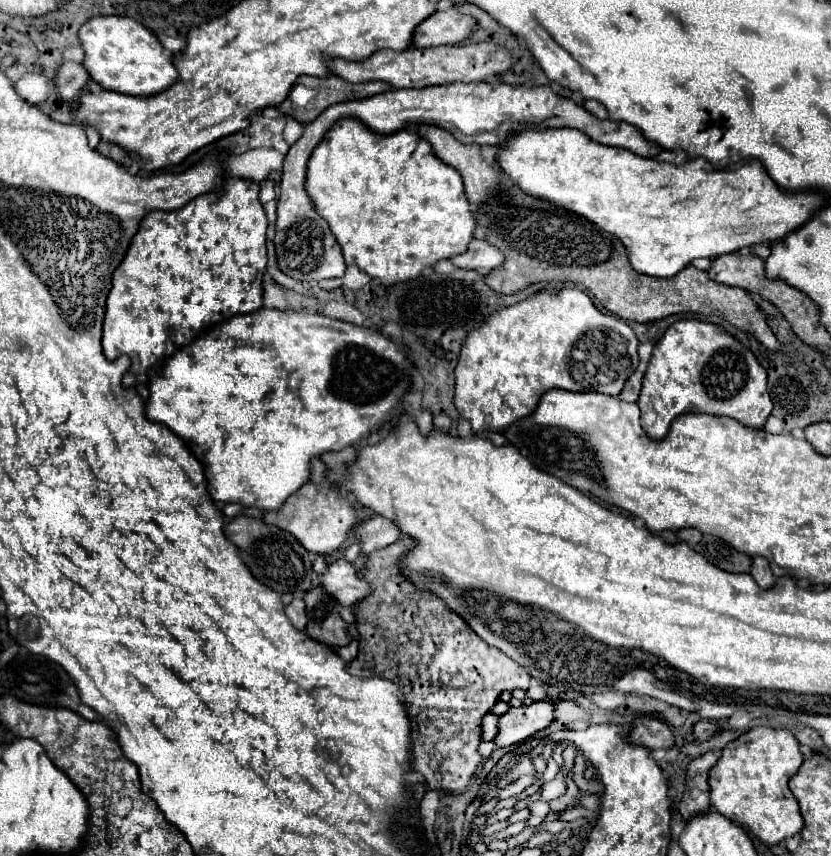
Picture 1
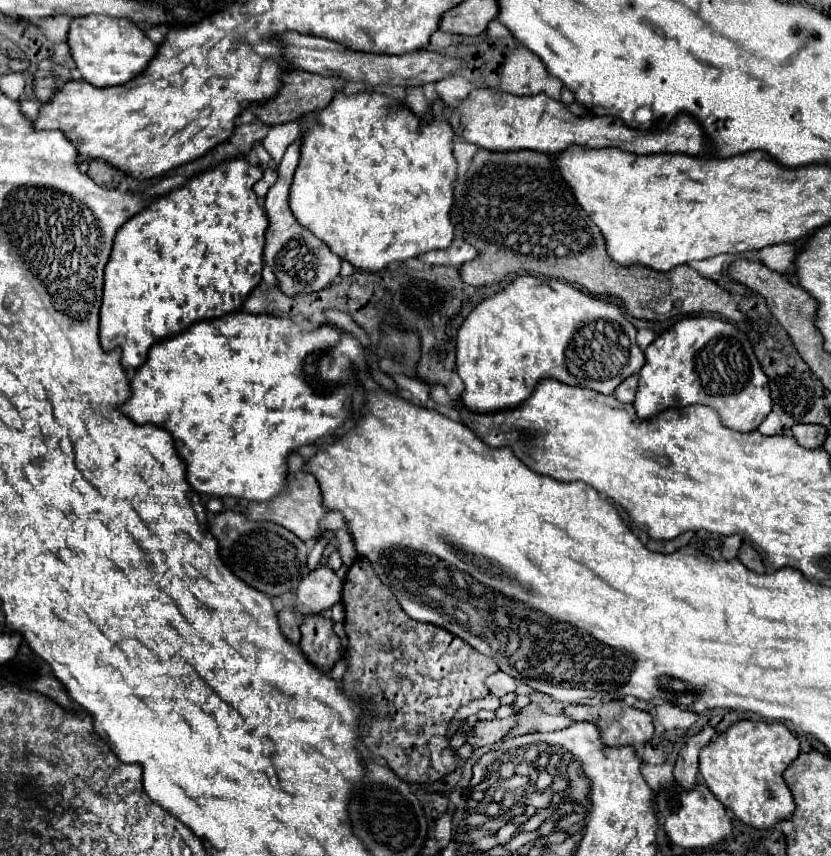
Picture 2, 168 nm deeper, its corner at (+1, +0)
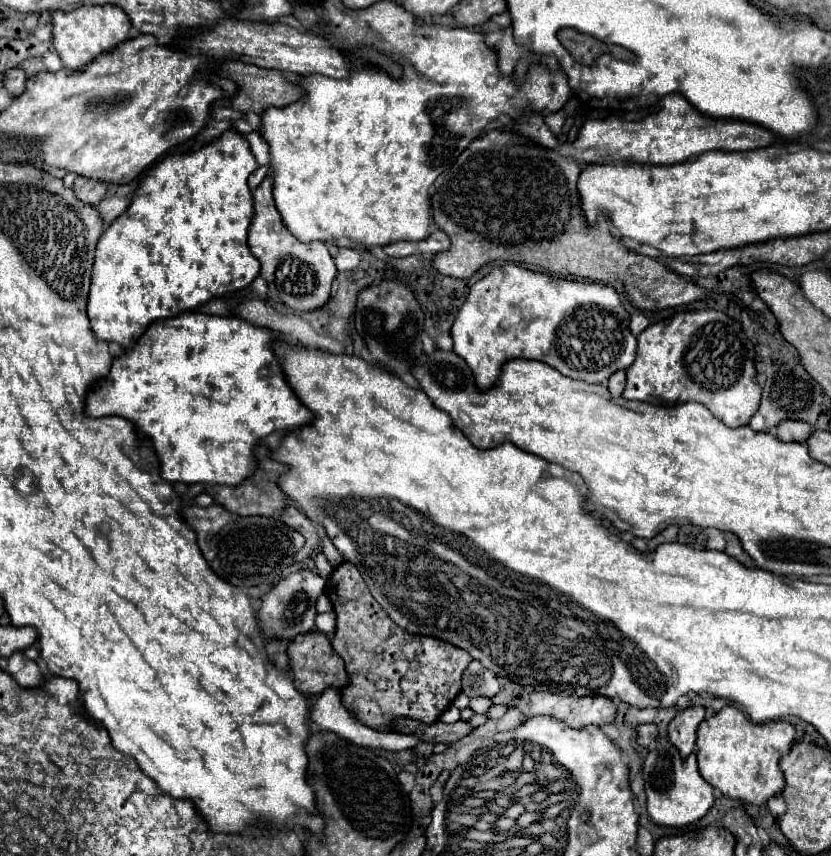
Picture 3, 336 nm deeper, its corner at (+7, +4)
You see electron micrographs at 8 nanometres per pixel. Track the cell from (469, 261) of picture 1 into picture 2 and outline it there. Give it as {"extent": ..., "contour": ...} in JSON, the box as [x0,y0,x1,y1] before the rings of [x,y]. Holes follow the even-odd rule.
{"extent":[418,238,478,268],"contour":[[[456,238],[450,248],[446,248],[446,250],[436,250],[436,252],[428,252],[426,256],[418,256],[418,258],[420,258],[422,262],[426,262],[426,264],[462,268],[466,262],[478,258],[478,250],[476,250],[474,246],[470,246],[466,240]]]}

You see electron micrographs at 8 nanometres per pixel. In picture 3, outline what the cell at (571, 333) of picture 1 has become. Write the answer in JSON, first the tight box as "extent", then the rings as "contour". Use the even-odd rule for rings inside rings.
{"extent":[452,264,636,388],"contour":[[[506,264],[492,268],[482,280],[478,280],[466,302],[458,310],[452,326],[454,352],[466,360],[474,372],[478,388],[490,388],[500,374],[500,368],[510,358],[530,358],[546,362],[560,374],[572,380],[584,380],[592,384],[608,382],[610,374],[626,370],[636,354],[636,338],[630,332],[630,314],[624,310],[618,292],[612,286],[596,282],[576,282],[560,276],[532,272],[528,268]]]}

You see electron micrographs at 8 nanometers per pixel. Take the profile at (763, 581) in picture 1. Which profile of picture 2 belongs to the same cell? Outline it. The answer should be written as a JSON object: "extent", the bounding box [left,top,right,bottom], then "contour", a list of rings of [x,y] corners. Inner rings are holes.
{"extent":[738,544,764,572],"contour":[[[744,544],[740,548],[740,554],[738,554],[738,560],[752,572],[764,572],[764,564],[762,564],[762,558],[760,554],[750,546],[750,544]]]}

